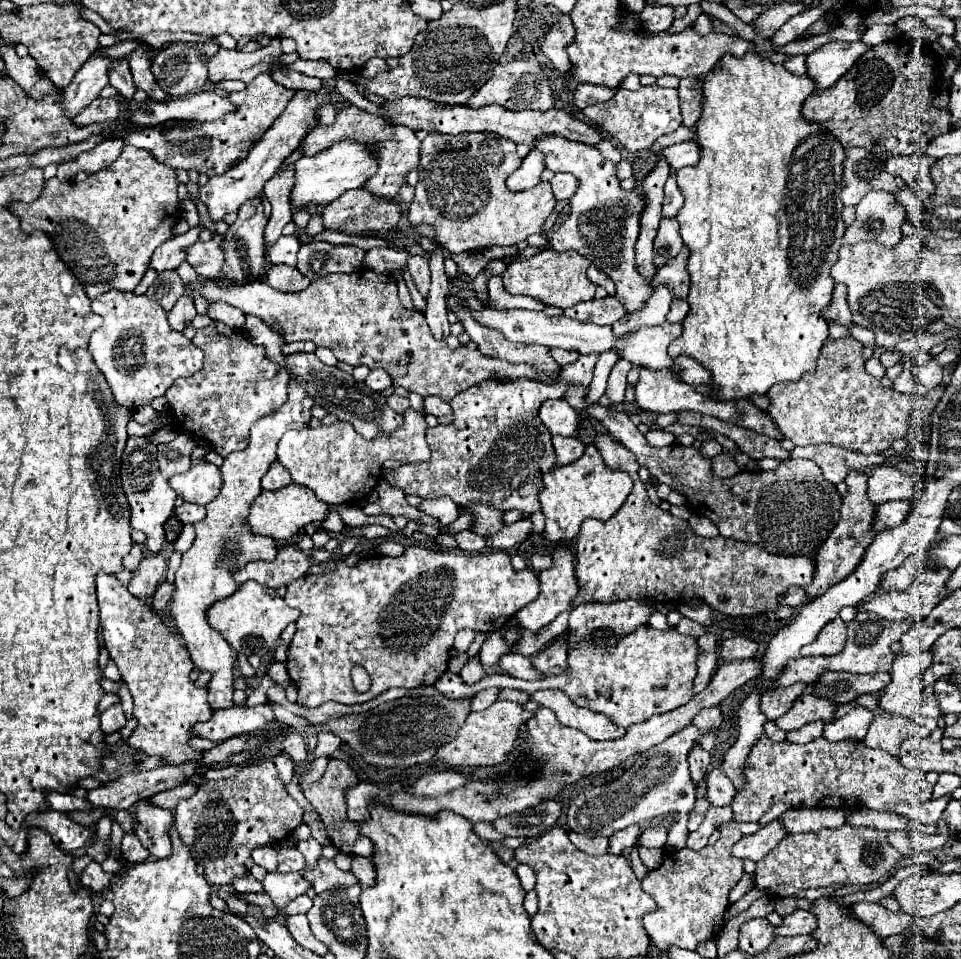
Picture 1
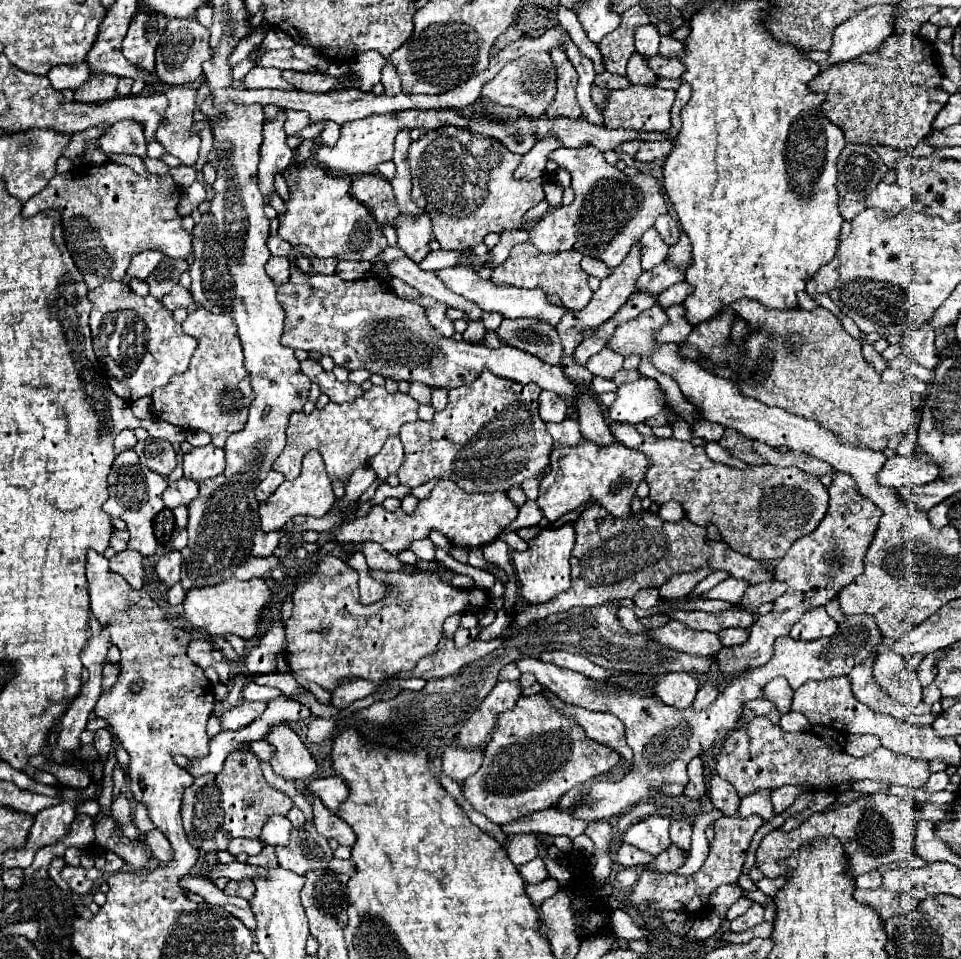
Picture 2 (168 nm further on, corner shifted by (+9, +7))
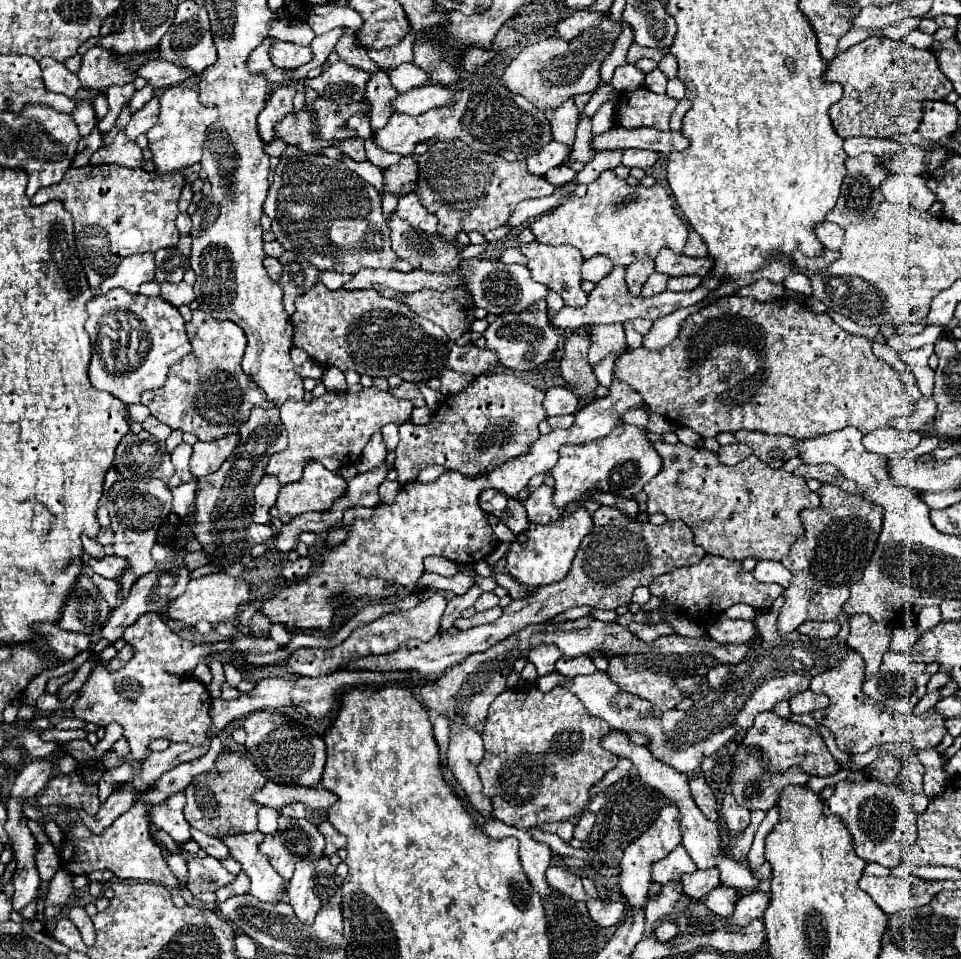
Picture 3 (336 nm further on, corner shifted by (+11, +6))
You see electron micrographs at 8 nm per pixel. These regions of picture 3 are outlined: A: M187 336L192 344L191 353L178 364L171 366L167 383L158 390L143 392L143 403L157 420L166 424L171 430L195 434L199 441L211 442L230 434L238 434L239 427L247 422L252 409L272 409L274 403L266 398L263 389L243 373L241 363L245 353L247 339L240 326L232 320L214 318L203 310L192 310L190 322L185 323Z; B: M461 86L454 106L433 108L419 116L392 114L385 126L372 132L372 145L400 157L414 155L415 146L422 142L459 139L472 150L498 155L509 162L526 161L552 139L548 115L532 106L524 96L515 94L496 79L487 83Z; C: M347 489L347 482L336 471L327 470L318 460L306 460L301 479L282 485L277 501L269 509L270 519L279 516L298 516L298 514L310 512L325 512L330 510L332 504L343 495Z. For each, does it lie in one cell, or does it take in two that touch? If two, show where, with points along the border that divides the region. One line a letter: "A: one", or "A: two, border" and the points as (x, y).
A: one
B: one
C: one

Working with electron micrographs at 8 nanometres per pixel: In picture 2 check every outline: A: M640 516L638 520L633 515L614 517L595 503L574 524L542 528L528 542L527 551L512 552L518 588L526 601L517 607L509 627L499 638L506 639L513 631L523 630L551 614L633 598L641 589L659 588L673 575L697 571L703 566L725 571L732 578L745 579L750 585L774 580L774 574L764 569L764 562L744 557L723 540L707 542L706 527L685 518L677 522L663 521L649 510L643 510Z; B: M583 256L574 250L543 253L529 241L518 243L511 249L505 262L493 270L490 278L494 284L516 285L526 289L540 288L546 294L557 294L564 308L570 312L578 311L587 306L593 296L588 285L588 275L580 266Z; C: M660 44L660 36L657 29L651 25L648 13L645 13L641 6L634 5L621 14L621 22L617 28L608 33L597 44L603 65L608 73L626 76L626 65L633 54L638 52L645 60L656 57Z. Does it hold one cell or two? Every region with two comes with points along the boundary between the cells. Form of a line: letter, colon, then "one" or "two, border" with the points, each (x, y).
A: two, border (574, 524), (575, 540), (569, 558), (568, 587), (544, 602), (538, 604), (525, 603)
B: one
C: two, border (650, 22), (642, 24), (633, 33), (633, 43), (636, 51)

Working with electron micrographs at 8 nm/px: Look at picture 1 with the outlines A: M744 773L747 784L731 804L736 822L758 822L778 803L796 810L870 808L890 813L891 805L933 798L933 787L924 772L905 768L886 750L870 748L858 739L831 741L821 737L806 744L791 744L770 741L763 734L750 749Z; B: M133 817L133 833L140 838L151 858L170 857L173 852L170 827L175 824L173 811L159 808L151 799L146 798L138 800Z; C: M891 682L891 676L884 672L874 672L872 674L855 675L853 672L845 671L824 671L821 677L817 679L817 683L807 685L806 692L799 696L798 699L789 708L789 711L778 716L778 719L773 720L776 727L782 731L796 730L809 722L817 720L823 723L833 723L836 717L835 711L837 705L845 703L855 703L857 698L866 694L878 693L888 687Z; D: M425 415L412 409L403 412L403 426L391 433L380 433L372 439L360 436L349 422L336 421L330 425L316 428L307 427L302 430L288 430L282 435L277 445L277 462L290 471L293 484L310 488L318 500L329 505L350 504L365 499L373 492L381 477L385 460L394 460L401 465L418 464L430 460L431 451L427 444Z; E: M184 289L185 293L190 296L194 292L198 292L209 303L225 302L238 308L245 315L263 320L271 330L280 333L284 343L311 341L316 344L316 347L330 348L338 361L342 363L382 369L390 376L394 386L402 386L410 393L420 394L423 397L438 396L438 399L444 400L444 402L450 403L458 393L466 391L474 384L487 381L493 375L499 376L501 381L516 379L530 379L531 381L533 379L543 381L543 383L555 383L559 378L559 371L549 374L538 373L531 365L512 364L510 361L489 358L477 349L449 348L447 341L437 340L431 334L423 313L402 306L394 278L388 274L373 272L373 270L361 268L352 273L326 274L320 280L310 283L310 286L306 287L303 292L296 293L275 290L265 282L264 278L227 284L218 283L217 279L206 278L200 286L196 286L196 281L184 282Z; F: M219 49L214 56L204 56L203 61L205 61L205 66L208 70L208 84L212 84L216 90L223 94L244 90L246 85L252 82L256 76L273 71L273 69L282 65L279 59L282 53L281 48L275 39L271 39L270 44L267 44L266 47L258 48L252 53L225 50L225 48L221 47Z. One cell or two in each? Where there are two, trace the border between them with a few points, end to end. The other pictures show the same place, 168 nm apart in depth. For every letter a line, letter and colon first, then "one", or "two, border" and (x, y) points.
A: one
B: one
C: two, border (806, 692), (817, 696), (825, 696), (836, 705)
D: one
E: one
F: two, border (246, 84), (243, 81), (233, 79), (220, 80), (215, 86)

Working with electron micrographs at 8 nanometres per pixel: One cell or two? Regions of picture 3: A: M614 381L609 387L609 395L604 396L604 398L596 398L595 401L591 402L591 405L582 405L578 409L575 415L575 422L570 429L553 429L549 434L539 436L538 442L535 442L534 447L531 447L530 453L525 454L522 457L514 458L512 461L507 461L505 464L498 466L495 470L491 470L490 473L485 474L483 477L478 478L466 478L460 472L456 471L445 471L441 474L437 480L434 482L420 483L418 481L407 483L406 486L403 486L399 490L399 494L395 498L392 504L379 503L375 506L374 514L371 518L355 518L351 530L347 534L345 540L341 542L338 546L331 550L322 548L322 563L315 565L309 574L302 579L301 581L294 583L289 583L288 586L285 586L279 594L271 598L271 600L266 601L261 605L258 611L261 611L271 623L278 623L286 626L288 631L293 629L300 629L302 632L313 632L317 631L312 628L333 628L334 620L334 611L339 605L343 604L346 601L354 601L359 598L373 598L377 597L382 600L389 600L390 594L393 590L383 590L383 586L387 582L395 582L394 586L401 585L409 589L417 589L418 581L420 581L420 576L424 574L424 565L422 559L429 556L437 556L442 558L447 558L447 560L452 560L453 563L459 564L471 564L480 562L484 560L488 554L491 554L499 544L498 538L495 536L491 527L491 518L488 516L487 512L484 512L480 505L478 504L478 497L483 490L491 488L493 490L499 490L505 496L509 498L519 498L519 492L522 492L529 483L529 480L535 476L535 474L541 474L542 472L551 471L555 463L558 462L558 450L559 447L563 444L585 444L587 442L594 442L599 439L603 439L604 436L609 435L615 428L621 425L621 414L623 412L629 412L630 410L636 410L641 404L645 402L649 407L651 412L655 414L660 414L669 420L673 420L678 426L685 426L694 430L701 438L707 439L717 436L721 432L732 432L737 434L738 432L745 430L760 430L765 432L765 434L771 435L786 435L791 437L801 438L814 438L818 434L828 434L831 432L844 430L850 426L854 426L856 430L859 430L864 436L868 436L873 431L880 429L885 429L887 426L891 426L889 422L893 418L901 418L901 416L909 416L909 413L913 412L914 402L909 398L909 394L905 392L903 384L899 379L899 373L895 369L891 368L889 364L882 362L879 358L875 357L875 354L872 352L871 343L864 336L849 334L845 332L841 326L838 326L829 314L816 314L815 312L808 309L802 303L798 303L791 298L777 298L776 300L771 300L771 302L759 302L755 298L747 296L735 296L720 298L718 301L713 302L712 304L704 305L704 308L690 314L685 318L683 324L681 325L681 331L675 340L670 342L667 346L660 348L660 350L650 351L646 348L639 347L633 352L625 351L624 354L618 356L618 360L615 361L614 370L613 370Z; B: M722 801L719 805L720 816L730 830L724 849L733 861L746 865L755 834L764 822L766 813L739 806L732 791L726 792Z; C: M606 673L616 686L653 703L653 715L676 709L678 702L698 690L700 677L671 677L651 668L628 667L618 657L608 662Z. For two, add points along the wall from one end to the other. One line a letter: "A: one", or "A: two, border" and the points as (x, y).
A: two, border (614, 381), (623, 381), (634, 389), (644, 401)
B: two, border (750, 811), (749, 823), (740, 831), (730, 831)
C: one

